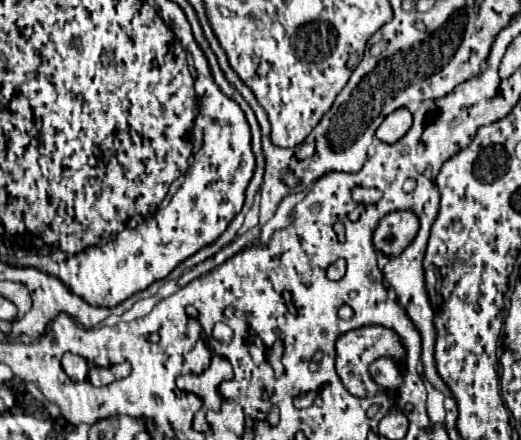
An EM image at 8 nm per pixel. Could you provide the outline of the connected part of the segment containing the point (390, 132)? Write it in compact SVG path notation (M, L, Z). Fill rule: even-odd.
M401 107L401 109L393 111L389 117L385 117L385 121L381 123L381 127L377 129L377 137L379 137L383 143L399 141L399 139L407 133L407 129L409 129L411 123L413 123L413 119L411 119L409 109Z

